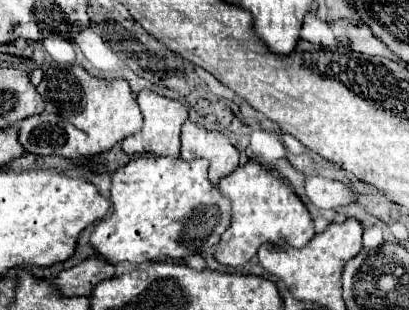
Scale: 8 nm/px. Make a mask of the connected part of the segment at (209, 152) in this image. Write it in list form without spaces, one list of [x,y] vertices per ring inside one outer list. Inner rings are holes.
[[[187,121],[181,131],[181,157],[209,159],[209,181],[213,181],[213,185],[239,167],[239,151],[229,139],[223,133],[207,131],[193,121]]]

